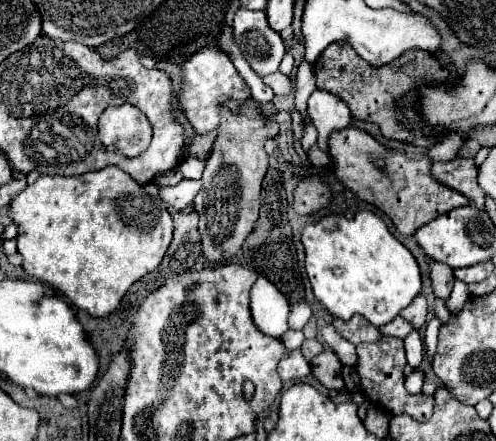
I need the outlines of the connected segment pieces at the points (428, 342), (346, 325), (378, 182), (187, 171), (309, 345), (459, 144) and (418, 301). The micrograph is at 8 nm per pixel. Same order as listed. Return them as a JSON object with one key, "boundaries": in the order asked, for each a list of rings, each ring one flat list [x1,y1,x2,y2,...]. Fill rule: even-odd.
{"boundaries":[[[434,317,433,319,431,319,431,321,429,321,429,325,427,325,425,329,424,333,425,352,430,361,433,359,433,356,436,353,439,325,442,325,441,320,437,319,437,317]],[[355,315,355,319,351,319,351,321,339,321,339,319,335,319,333,327,335,327,335,331,339,331,341,337,351,341,353,345,375,343,375,341,379,341,383,337,381,331,375,325,367,323,367,319,359,317,359,315]],[[347,127,335,131,329,141,329,153,335,161,335,173,345,183,345,187,351,189,359,199,379,209,383,207,401,235,413,235,419,227,437,219,437,215,471,203,465,195,439,183,431,175,431,161,427,157,411,159,405,153,385,149,361,129],[379,161,383,161,385,165,379,167]],[[187,157,187,159,181,163,179,171,181,171,183,177,187,177,187,179,201,179,201,171,203,171,203,167,199,165,199,159,195,159,195,157]],[[311,339,311,341,305,341,305,343,301,345,301,351,303,351,305,359,311,361,315,355,319,355,319,353,323,351,323,345,321,345,317,339]],[[449,133,441,143,437,143,433,149,429,149,431,161,453,161,453,157,459,155,459,151,465,147,467,139,463,139,459,133]],[[417,295,409,307,405,307,405,311,401,313,401,317,405,317,415,329,421,329,425,325,427,319,427,301,423,295]]]}

